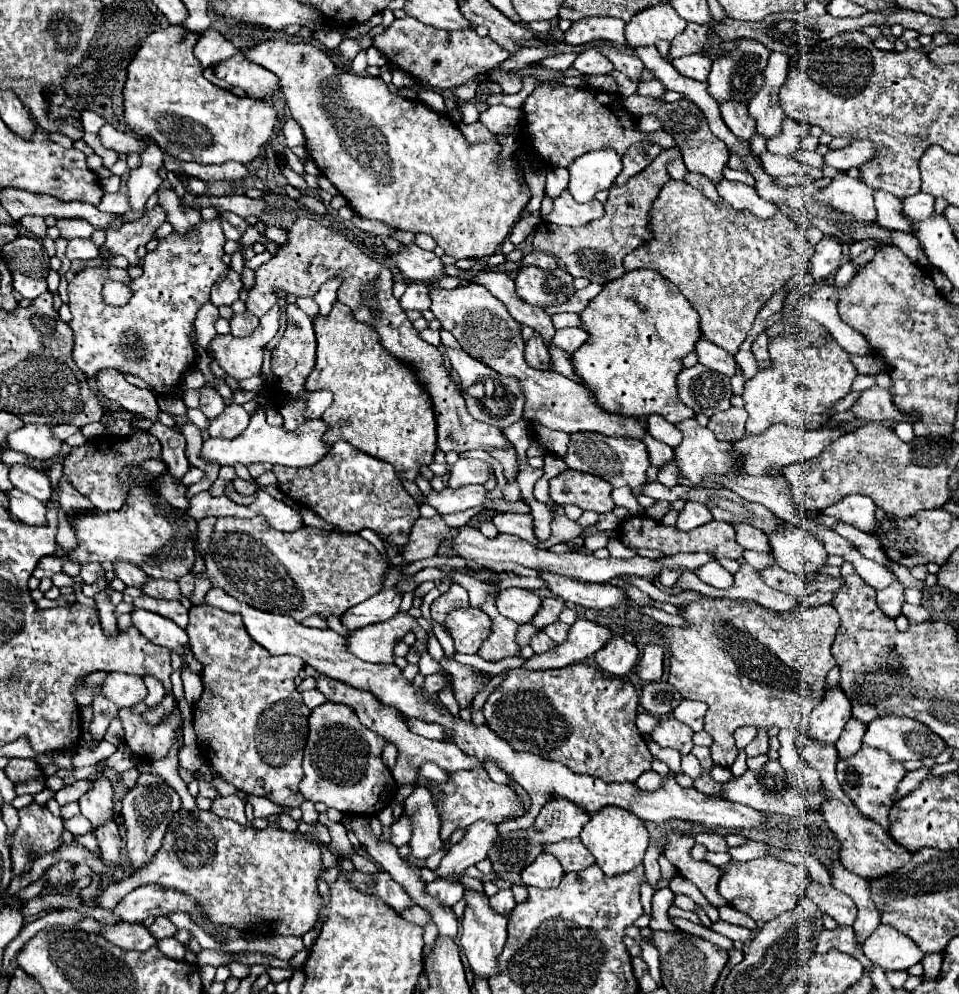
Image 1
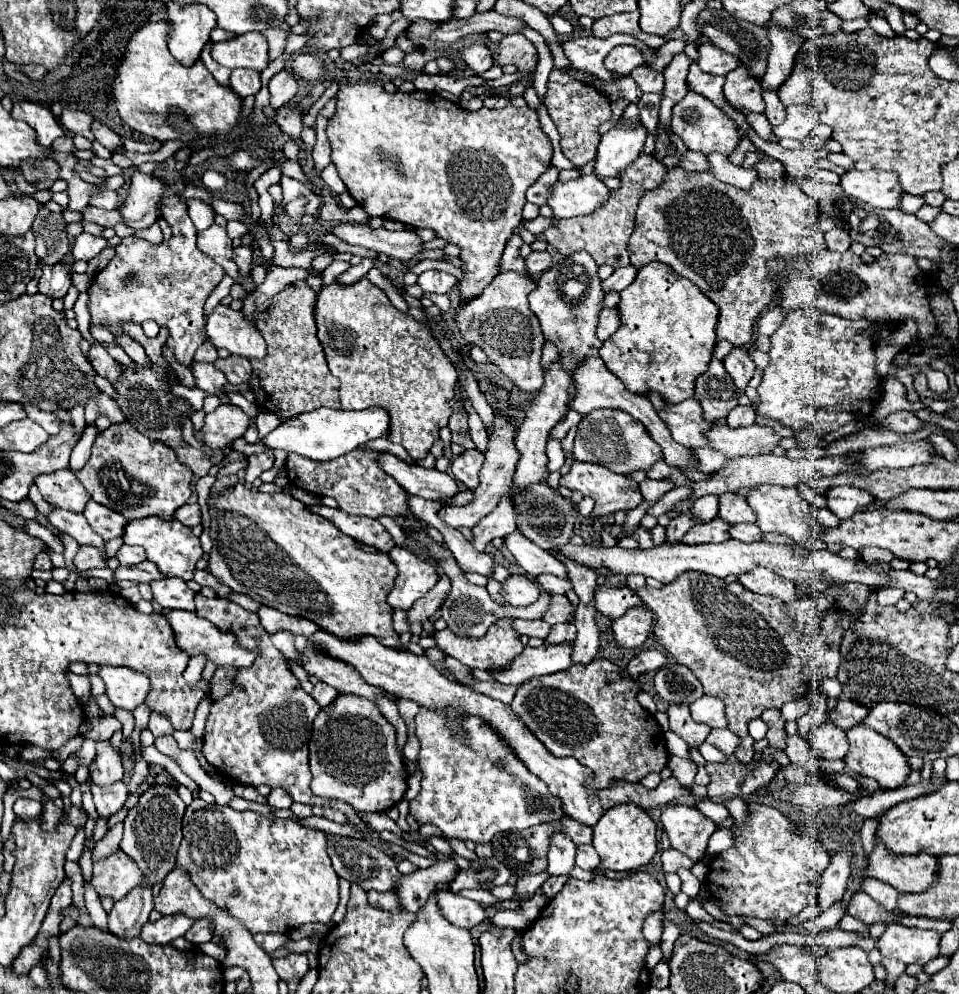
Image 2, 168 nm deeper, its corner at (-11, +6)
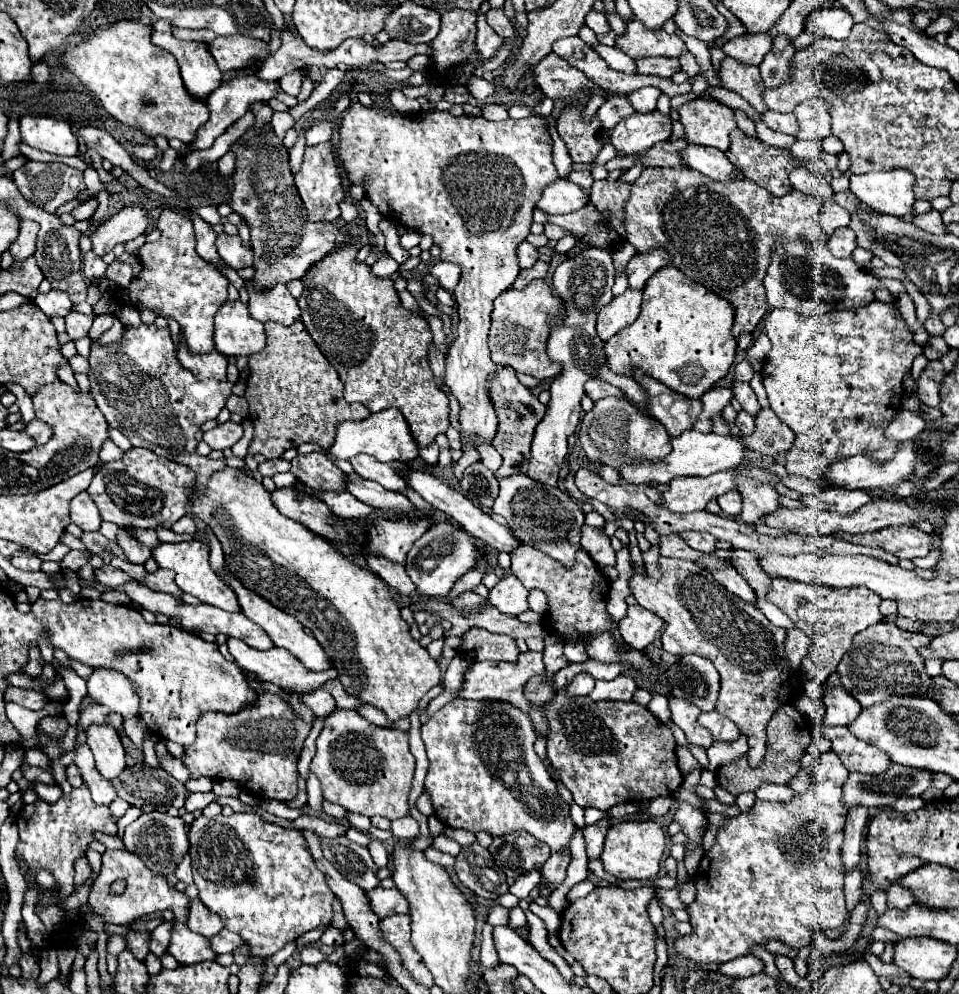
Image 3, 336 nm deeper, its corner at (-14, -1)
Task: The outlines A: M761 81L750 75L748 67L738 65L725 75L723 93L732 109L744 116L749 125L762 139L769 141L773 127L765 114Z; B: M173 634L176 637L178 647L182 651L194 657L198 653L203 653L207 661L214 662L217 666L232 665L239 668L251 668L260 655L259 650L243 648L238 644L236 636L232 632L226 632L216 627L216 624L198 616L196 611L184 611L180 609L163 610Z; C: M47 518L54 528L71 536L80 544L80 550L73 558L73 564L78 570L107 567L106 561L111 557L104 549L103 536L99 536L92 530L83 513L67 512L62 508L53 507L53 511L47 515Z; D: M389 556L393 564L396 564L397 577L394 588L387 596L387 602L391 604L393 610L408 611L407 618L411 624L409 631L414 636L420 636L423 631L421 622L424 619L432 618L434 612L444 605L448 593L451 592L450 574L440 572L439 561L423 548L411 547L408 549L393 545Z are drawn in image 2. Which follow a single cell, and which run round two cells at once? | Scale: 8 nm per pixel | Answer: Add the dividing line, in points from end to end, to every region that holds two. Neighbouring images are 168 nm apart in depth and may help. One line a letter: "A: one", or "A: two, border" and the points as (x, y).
A: two, border (731, 106), (734, 105), (750, 111), (764, 113)
B: one
C: two, border (80, 545), (92, 545), (105, 561)
D: two, border (440, 572), (433, 586), (409, 610)

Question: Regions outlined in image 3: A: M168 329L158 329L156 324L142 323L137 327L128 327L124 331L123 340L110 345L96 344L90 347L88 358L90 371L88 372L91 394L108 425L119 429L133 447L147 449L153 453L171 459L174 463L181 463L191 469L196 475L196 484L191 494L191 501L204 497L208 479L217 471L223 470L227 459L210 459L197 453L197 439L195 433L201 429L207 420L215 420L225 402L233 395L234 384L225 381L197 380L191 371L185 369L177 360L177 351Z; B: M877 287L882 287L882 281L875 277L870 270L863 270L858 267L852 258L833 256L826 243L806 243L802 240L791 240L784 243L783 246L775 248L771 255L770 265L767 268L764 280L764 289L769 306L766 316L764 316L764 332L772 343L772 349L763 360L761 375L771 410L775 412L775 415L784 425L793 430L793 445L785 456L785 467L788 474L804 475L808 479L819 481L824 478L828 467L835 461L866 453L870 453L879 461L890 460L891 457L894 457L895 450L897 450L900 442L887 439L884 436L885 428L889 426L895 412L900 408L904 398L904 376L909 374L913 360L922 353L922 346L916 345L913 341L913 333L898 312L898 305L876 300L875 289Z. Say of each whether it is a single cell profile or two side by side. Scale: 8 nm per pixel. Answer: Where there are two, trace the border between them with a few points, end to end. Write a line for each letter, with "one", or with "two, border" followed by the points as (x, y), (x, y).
A: one
B: two, border (876, 300), (854, 308), (833, 310), (815, 315), (798, 314), (789, 308), (769, 308)

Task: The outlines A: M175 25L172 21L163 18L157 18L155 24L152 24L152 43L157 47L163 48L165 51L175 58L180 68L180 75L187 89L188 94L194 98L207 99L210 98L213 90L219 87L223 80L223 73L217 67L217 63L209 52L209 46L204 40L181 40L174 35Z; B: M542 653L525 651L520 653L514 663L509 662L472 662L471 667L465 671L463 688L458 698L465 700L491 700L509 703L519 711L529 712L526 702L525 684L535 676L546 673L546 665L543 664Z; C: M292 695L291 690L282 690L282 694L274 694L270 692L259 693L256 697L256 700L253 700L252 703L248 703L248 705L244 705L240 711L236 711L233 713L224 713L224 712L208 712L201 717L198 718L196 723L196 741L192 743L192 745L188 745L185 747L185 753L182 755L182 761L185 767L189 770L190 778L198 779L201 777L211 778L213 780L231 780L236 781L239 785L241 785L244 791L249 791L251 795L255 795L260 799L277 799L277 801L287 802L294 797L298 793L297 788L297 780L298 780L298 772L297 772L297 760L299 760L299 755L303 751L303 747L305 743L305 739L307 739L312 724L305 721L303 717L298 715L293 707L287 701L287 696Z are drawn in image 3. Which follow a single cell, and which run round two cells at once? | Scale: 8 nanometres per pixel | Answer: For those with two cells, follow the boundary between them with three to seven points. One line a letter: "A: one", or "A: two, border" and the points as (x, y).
A: one
B: one
C: one

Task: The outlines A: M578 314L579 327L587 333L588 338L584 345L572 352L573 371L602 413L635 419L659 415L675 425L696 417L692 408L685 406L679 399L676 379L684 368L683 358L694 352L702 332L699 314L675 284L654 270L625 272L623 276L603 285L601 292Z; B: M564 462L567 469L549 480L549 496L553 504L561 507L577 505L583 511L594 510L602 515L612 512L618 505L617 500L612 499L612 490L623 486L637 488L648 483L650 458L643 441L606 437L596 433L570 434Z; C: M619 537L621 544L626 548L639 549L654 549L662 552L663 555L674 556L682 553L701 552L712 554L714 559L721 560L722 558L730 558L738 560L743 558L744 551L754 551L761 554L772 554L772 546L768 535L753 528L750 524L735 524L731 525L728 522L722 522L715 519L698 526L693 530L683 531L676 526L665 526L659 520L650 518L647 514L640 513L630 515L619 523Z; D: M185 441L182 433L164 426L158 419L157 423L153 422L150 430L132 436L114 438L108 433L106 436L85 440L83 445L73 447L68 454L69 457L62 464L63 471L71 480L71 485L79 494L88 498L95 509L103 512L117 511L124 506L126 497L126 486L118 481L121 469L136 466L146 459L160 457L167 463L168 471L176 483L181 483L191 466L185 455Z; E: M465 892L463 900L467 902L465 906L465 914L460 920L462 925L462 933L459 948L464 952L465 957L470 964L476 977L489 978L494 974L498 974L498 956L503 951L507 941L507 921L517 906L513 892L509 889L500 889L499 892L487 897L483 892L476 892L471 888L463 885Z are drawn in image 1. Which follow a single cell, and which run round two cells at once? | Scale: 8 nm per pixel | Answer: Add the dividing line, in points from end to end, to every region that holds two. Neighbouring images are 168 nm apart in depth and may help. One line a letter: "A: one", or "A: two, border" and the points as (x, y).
A: one
B: two, border (567, 469), (571, 468), (593, 473), (598, 477), (602, 477), (613, 489)
C: two, border (734, 525), (736, 542), (744, 550)
D: two, border (148, 431), (160, 443), (160, 457)
E: two, border (490, 898), (489, 904), (496, 911), (507, 917)

